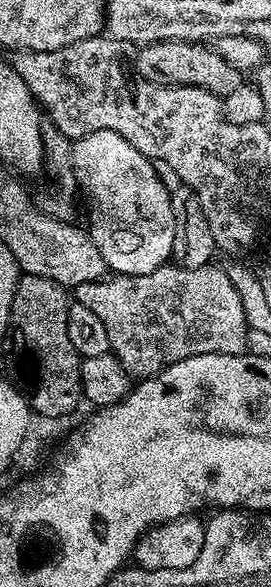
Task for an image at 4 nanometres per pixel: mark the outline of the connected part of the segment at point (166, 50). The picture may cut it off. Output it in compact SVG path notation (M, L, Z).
M166 40L144 44L134 53L135 71L144 80L161 86L193 86L201 90L209 90L209 94L226 98L245 83L244 73L237 71L225 58L221 58L214 50L203 42L190 40Z

